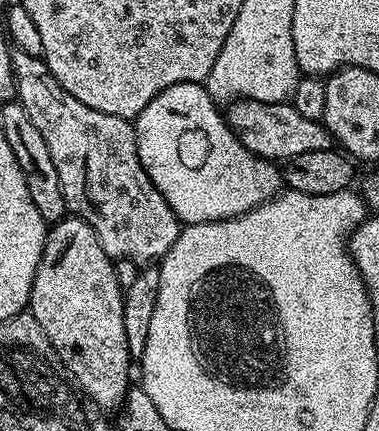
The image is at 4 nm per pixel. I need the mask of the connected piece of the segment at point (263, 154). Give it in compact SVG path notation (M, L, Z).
M240 98L226 107L225 121L235 131L237 140L241 140L245 148L249 148L249 152L276 164L286 163L293 156L301 156L303 150L329 150L333 146L331 133L326 126L322 122L301 116L301 112L297 112L290 101L262 102Z

